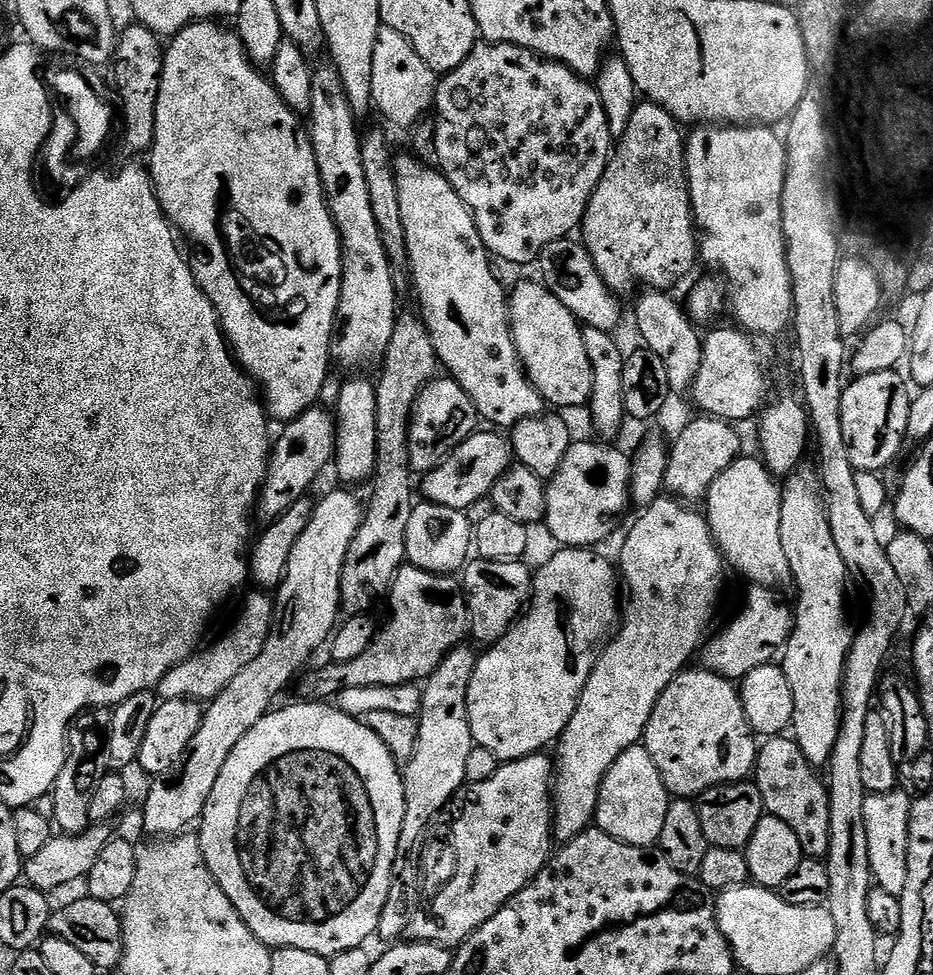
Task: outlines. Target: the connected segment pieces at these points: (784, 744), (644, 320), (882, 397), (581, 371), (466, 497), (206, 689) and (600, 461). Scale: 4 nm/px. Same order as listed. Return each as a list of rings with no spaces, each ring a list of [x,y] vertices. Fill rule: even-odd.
[[[781,734],[759,745],[756,753],[754,782],[762,794],[764,811],[769,816],[777,816],[794,834],[798,834],[801,853],[808,858],[827,857],[830,846],[830,802],[828,790],[815,767],[800,753],[795,739]]]
[[[648,290],[636,304],[636,328],[640,331],[643,343],[651,352],[658,354],[666,366],[666,379],[670,381],[673,393],[687,393],[698,370],[702,366],[704,341],[701,333],[696,333],[697,325],[690,319],[687,311],[676,300],[668,297],[664,290]]]
[[[899,371],[879,372],[878,374],[866,374],[856,376],[845,387],[842,394],[842,438],[846,438],[846,454],[850,454],[850,462],[857,472],[883,473],[883,468],[900,452],[900,447],[905,447],[907,434],[907,419],[910,418],[910,410],[913,393],[908,393],[909,381],[900,377]]]
[[[543,283],[520,284],[510,292],[512,340],[528,381],[557,409],[582,407],[592,399],[592,367],[586,354],[582,325]]]
[[[477,430],[473,436],[466,438],[466,442],[459,444],[433,472],[423,477],[423,499],[427,503],[467,510],[484,497],[491,497],[492,487],[500,481],[504,471],[512,467],[514,457],[511,443],[505,437],[503,440],[499,431],[488,431],[492,432]]]
[[[255,591],[247,598],[234,628],[228,634],[212,645],[209,643],[195,656],[176,665],[163,676],[156,687],[163,701],[183,699],[197,702],[211,701],[229,684],[234,675],[238,674],[238,670],[244,669],[257,656],[263,644],[260,638],[265,637],[270,630],[270,615],[274,610],[274,602],[267,593]],[[252,635],[260,635],[260,638],[253,639]]]
[[[595,439],[578,441],[566,450],[558,470],[547,481],[546,514],[544,520],[557,540],[557,545],[565,548],[592,548],[600,546],[604,539],[620,524],[620,515],[624,507],[630,504],[630,489],[632,486],[632,461],[630,456],[608,442],[596,444]]]

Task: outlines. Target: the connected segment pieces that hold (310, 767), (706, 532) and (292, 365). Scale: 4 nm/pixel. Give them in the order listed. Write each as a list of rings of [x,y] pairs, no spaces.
[[[328,702],[300,703],[304,704],[288,704],[285,708],[269,711],[244,735],[242,742],[230,750],[230,758],[226,758],[226,766],[222,766],[222,774],[218,774],[218,782],[214,782],[214,790],[210,790],[204,815],[198,821],[198,835],[210,874],[214,874],[226,898],[230,898],[246,926],[263,944],[272,950],[297,948],[331,958],[346,950],[363,948],[369,943],[368,939],[376,936],[378,918],[382,918],[382,906],[386,906],[390,894],[392,867],[406,814],[404,777],[398,771],[394,754],[390,754],[386,742],[382,742],[382,738],[378,738],[363,719],[348,716],[339,707],[332,705],[331,708]]]
[[[657,498],[641,511],[644,513],[633,522],[620,548],[618,572],[623,587],[624,584],[628,587],[628,596],[626,592],[626,603],[622,608],[622,623],[604,645],[604,651],[597,658],[582,690],[582,698],[578,698],[574,718],[570,718],[566,730],[554,745],[552,815],[554,836],[560,842],[572,840],[593,827],[600,787],[610,766],[618,762],[623,752],[643,741],[650,714],[654,714],[654,706],[658,706],[658,698],[662,698],[672,679],[689,667],[688,659],[701,651],[709,635],[708,627],[716,616],[716,607],[720,604],[726,561],[716,544],[716,537],[712,535],[712,527],[701,513],[699,516],[692,509],[695,507],[676,498],[664,499]]]
[[[216,22],[191,23],[171,37],[164,53],[164,65],[158,86],[158,106],[154,142],[150,149],[152,156],[152,189],[160,203],[160,209],[181,233],[188,235],[190,243],[196,247],[196,257],[191,257],[190,267],[200,288],[210,298],[220,319],[220,329],[230,345],[230,351],[237,364],[257,385],[264,387],[262,403],[271,419],[291,422],[317,403],[320,391],[328,380],[328,364],[332,355],[334,329],[338,324],[340,291],[342,290],[342,250],[340,235],[334,218],[324,201],[324,187],[318,174],[318,162],[314,158],[312,137],[305,121],[279,96],[271,79],[264,76],[259,67],[244,53],[240,37],[235,31],[219,28]]]

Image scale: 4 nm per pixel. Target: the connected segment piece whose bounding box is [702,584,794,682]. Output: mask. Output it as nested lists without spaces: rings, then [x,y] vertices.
[[[752,584],[749,589],[740,613],[716,637],[713,635],[702,648],[703,667],[733,682],[743,680],[746,674],[750,674],[750,670],[758,666],[773,663],[788,643],[794,623],[789,605],[787,608],[786,605],[779,604],[776,601],[777,593],[773,589],[763,588],[760,584]]]

